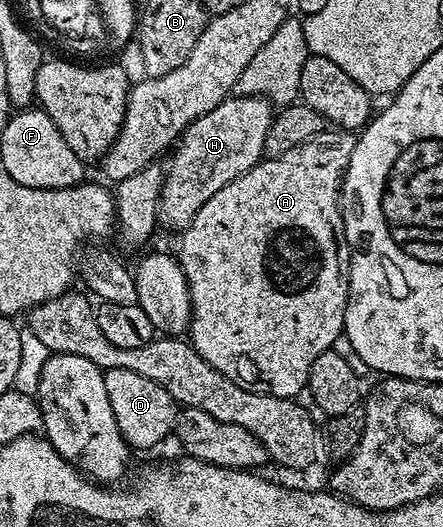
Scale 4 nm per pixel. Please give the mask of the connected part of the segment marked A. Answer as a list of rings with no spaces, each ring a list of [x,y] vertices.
[[[328,129],[319,139],[311,139],[309,143],[298,145],[294,149],[290,149],[281,155],[273,155],[271,157],[261,158],[255,167],[251,167],[246,173],[242,173],[242,177],[238,177],[234,181],[230,181],[230,185],[226,185],[222,189],[218,189],[218,193],[214,193],[214,197],[210,197],[210,201],[206,201],[206,205],[202,205],[202,209],[198,209],[198,213],[194,217],[194,221],[190,221],[190,225],[184,228],[180,239],[180,251],[178,250],[178,258],[180,268],[184,271],[184,276],[188,282],[188,292],[190,293],[190,301],[192,302],[192,321],[190,324],[190,342],[192,347],[202,357],[202,361],[206,361],[214,369],[218,369],[218,373],[222,373],[222,377],[226,377],[230,381],[234,381],[234,385],[242,385],[242,389],[250,389],[250,393],[262,393],[270,397],[282,397],[283,399],[296,399],[300,390],[307,388],[308,378],[310,377],[310,365],[314,365],[314,361],[318,361],[318,357],[322,357],[322,353],[332,350],[335,338],[344,334],[344,314],[346,313],[346,305],[348,304],[348,242],[344,236],[344,217],[342,214],[342,180],[345,171],[348,169],[348,162],[354,153],[354,145],[356,144],[358,135],[355,131],[345,131],[343,129]]]

